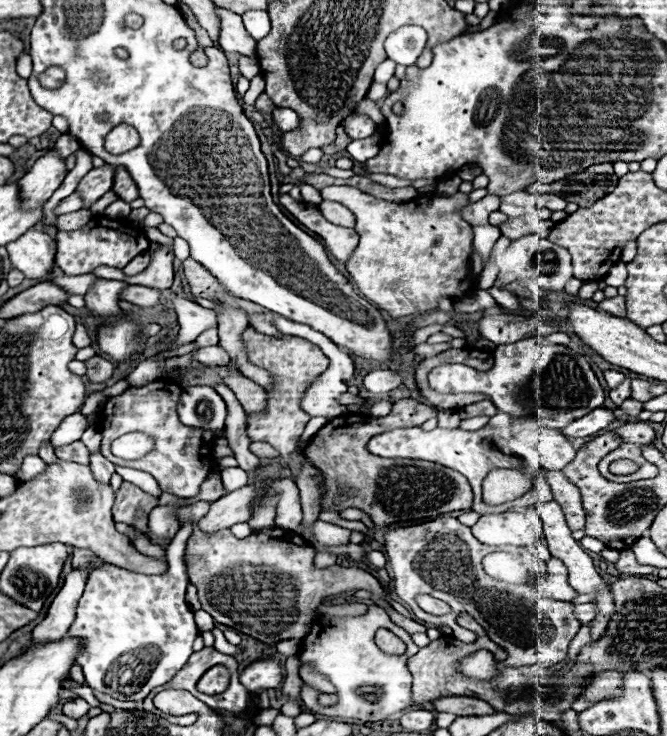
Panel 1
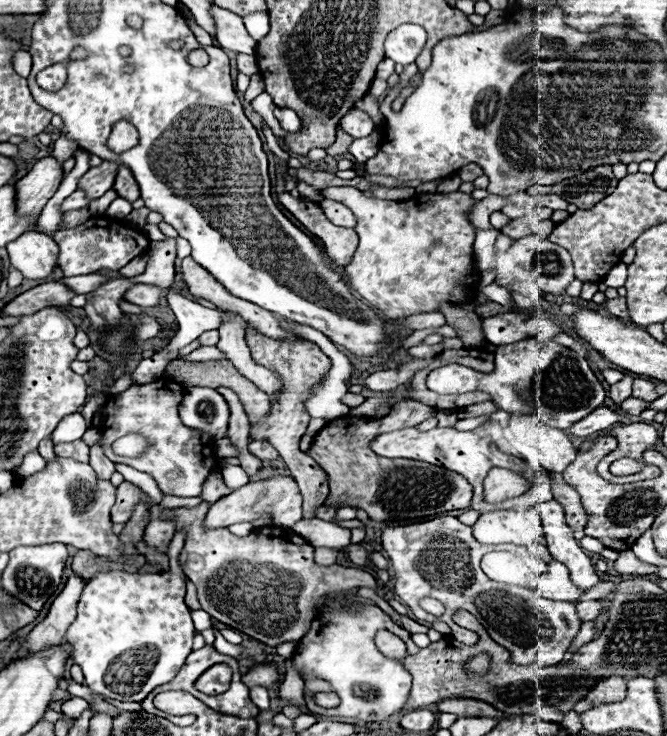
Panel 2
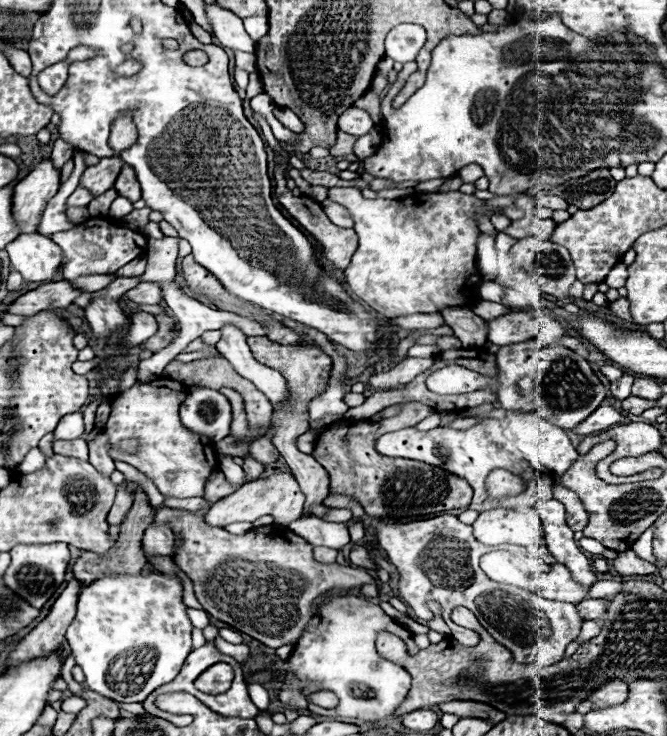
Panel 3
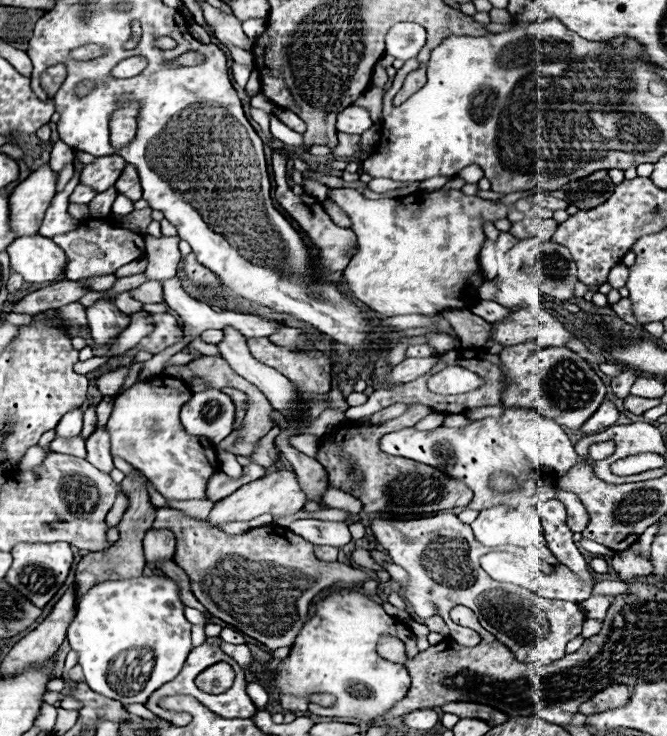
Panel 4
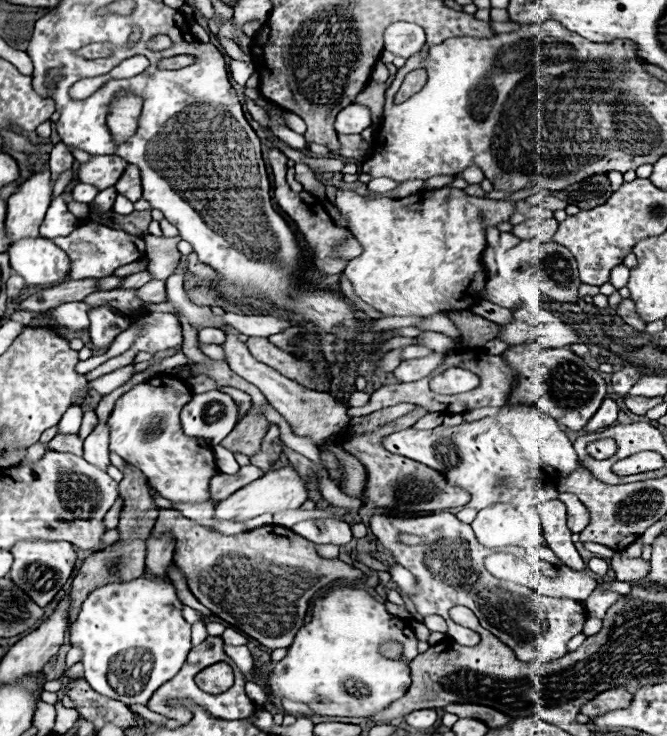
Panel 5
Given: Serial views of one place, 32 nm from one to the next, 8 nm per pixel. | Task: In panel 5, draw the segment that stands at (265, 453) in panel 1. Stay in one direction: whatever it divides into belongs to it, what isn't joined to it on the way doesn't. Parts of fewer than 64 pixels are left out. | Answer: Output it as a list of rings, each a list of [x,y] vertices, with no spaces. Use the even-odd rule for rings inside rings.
[[[270,426],[268,434],[262,440],[258,454],[250,458],[250,462],[262,470],[268,470],[280,456],[280,442],[278,442],[278,426]]]

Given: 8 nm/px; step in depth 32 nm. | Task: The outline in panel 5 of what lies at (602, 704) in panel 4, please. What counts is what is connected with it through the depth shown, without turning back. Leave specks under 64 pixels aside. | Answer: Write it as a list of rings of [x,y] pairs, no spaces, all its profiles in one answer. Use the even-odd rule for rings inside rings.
[[[610,688],[606,692],[600,692],[588,704],[584,704],[580,708],[580,712],[586,714],[588,718],[592,718],[592,716],[606,714],[610,710],[616,710],[616,708],[626,708],[630,702],[632,702],[632,694],[626,688]]]

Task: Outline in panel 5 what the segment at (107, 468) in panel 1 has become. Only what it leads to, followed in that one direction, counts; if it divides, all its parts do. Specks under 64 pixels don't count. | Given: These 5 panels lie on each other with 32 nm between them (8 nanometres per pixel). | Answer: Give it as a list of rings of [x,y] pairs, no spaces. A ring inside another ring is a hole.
[[[96,424],[92,434],[84,440],[84,458],[100,470],[106,470],[110,466],[108,454],[108,424]]]

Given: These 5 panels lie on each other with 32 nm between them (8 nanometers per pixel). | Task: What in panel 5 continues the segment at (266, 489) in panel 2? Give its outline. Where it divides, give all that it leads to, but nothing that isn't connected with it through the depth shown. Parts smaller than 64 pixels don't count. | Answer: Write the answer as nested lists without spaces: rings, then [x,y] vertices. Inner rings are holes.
[[[280,468],[280,470],[274,470],[274,472],[266,472],[262,478],[246,484],[240,490],[236,490],[226,500],[220,500],[214,508],[214,518],[216,520],[246,522],[246,520],[252,520],[252,518],[256,518],[260,514],[266,514],[266,512],[276,514],[276,512],[284,512],[284,510],[296,510],[306,500],[308,500],[306,488],[304,488],[300,476],[296,474],[296,470],[294,468]]]

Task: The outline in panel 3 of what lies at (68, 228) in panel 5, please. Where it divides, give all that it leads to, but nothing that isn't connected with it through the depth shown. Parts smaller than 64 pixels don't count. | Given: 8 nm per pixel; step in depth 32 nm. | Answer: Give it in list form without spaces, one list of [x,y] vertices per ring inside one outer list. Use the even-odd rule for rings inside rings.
[[[76,150],[74,154],[74,170],[70,174],[70,178],[60,186],[60,190],[56,192],[56,196],[48,202],[44,214],[42,214],[42,220],[40,220],[40,226],[38,226],[38,232],[40,234],[46,234],[46,236],[52,236],[60,230],[68,230],[68,228],[74,228],[68,220],[66,220],[66,212],[64,212],[64,204],[66,204],[66,198],[78,188],[78,180],[80,176],[84,174],[86,170],[86,162],[84,162],[84,154],[80,150]]]

